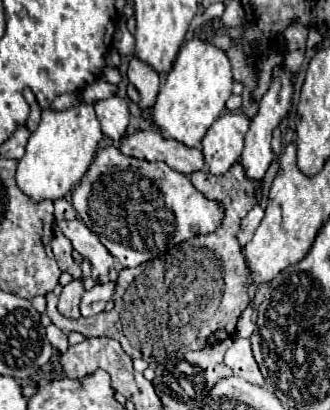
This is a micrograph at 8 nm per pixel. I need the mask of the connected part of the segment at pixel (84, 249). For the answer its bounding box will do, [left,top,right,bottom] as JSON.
[57,218,115,278]

